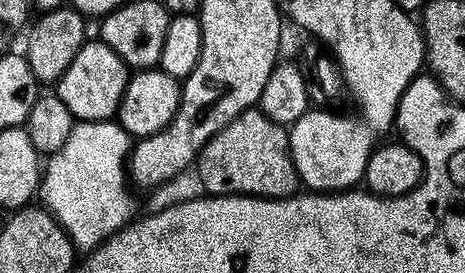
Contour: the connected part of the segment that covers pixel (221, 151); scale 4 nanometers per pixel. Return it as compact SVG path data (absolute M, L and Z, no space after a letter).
M260 109L244 111L235 117L197 157L195 172L210 195L255 195L283 199L298 194L299 180L289 152L289 133L282 124L271 121Z

